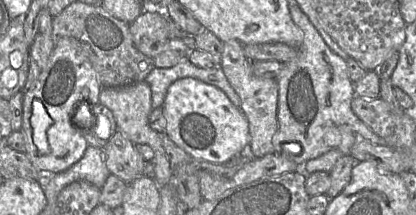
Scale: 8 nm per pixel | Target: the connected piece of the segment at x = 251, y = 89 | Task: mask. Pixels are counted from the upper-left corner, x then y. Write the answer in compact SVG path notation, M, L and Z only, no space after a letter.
M231 39L223 42L221 68L241 101L241 110L249 122L250 155L261 158L274 152L273 136L278 129L278 82L274 78L257 77L252 72L252 62L244 53L243 45Z

